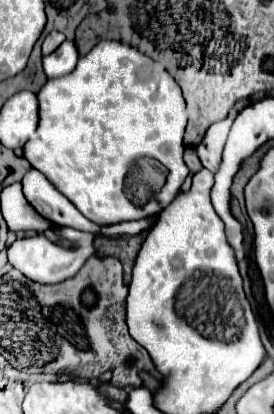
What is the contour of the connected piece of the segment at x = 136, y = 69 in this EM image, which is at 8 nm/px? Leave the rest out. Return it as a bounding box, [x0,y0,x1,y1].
[23,41,189,225]

